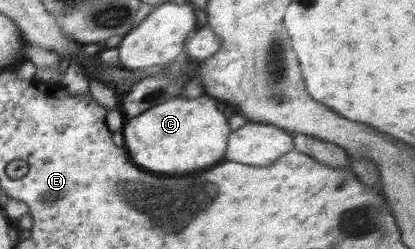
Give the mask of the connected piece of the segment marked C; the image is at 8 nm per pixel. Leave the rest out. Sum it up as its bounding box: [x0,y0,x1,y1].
[121,94,233,174]

